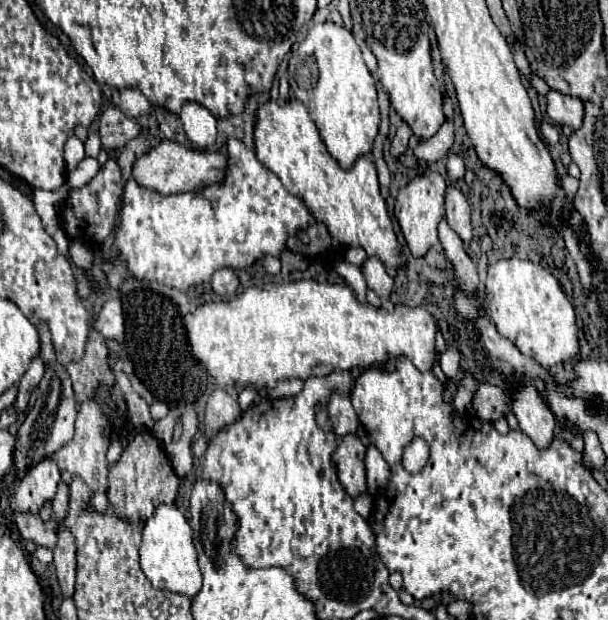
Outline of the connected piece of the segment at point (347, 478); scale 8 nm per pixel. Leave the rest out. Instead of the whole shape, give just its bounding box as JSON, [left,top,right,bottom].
[333,434,367,498]

